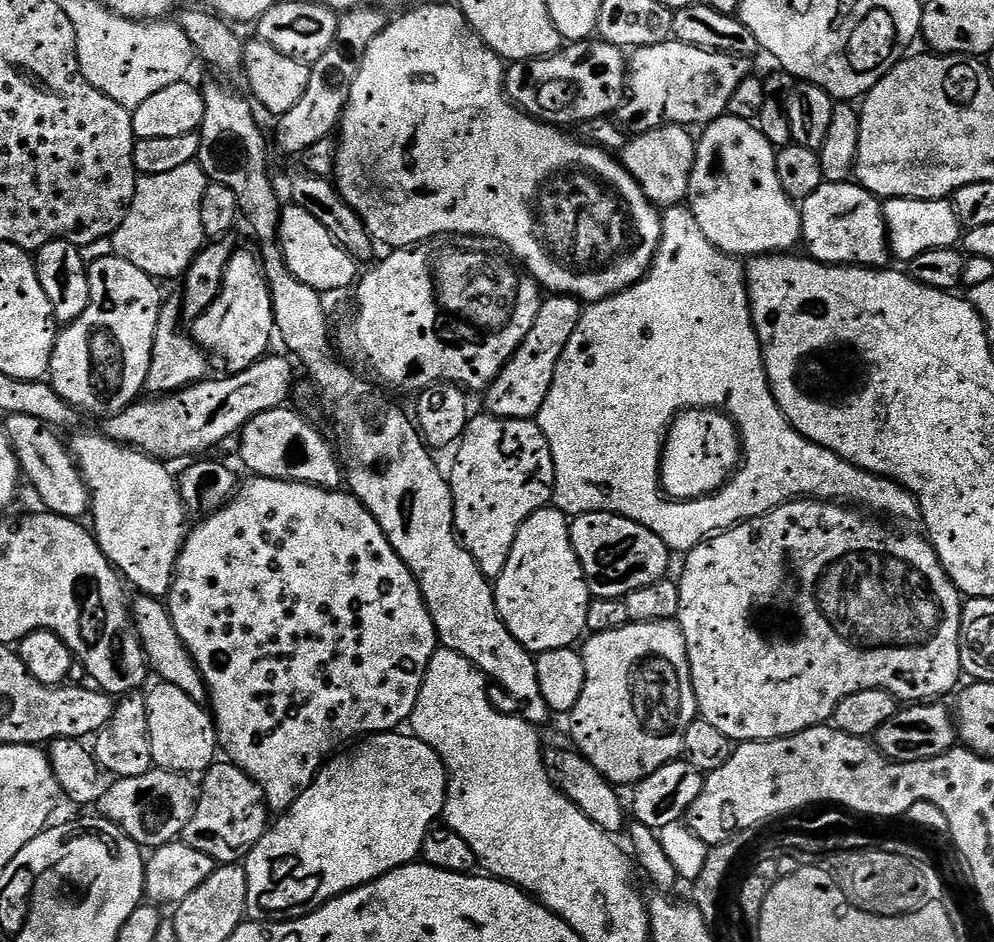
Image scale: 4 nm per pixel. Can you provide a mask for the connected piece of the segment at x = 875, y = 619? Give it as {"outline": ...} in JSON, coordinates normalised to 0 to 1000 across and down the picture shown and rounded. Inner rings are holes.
{"outline":[[[816,529],[796,531],[795,534],[783,537],[763,550],[739,556],[729,565],[721,565],[719,569],[691,586],[687,591],[688,604],[682,610],[682,661],[690,677],[690,694],[694,703],[694,720],[700,738],[703,763],[715,766],[737,788],[786,786],[788,781],[798,781],[812,773],[832,770],[843,745],[847,745],[847,741],[855,737],[863,737],[863,732],[886,730],[905,745],[938,745],[943,741],[950,741],[965,724],[966,718],[968,719],[965,684],[967,628],[962,625],[961,618],[952,609],[944,588],[929,568],[900,565],[881,552],[884,551],[845,533]],[[800,662],[805,666],[805,672],[800,675],[793,671],[789,675],[789,666],[797,667]]]}

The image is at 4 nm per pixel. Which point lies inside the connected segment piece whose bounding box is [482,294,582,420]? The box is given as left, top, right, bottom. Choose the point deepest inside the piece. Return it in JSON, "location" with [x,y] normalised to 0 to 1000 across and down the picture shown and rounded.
{"location":[520,418]}

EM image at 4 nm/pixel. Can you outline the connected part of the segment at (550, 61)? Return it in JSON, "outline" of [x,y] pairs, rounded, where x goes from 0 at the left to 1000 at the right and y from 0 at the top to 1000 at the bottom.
{"outline":[[[593,40],[571,45],[562,55],[555,59],[547,59],[543,64],[529,64],[519,66],[510,73],[507,92],[512,106],[525,119],[546,127],[549,132],[560,134],[578,134],[590,127],[597,127],[603,123],[615,124],[620,116],[630,105],[630,90],[632,87],[633,65],[630,63],[629,52],[612,47],[603,40]]]}

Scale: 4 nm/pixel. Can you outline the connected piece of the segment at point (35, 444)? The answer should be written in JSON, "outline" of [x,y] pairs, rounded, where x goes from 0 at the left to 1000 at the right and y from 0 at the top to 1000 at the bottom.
{"outline":[[[14,439],[3,447],[2,453],[12,470],[16,488],[20,493],[21,502],[32,513],[36,527],[47,542],[59,548],[85,550],[91,544],[89,517],[72,485],[69,472],[59,467],[57,460],[43,450],[38,444],[30,444],[27,439]]]}

